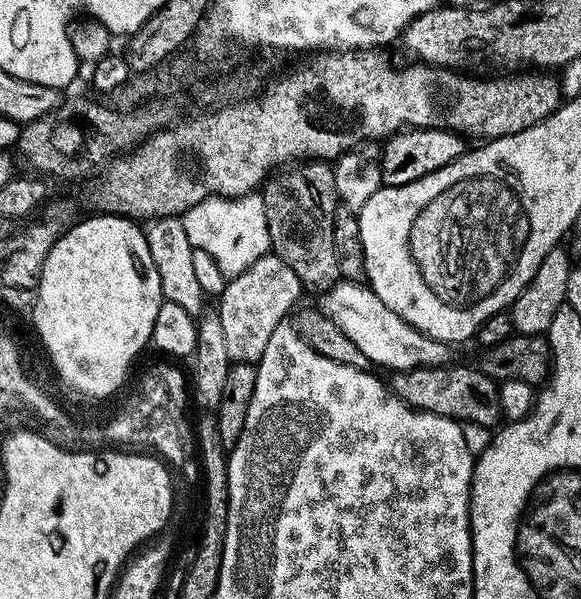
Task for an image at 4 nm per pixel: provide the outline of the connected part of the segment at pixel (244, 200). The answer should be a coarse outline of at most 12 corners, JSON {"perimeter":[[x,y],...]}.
{"perimeter":[[262,195],[209,196],[189,242],[229,278],[271,252]]}

